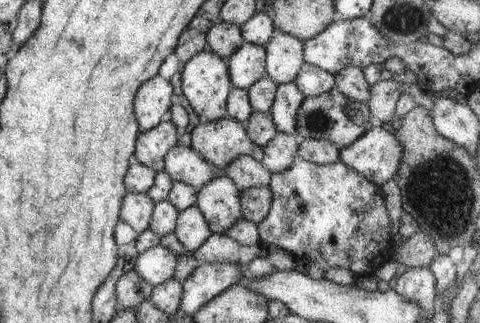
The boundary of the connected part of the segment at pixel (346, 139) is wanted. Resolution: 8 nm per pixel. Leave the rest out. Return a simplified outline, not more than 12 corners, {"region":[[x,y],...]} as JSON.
{"region":[[339,90],[307,97],[299,139],[350,146],[372,127],[366,103]]}

